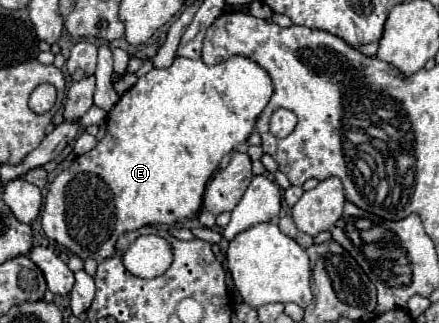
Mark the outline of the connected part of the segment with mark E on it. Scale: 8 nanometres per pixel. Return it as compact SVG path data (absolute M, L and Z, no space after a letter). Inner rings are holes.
M232 56L214 66L206 66L202 60L174 58L172 66L150 70L108 112L106 136L98 146L78 156L70 168L54 178L44 200L42 230L82 260L104 260L114 254L114 242L124 232L146 224L176 224L198 214L204 186L218 170L222 156L248 140L272 94L274 86L268 72L246 56Z

